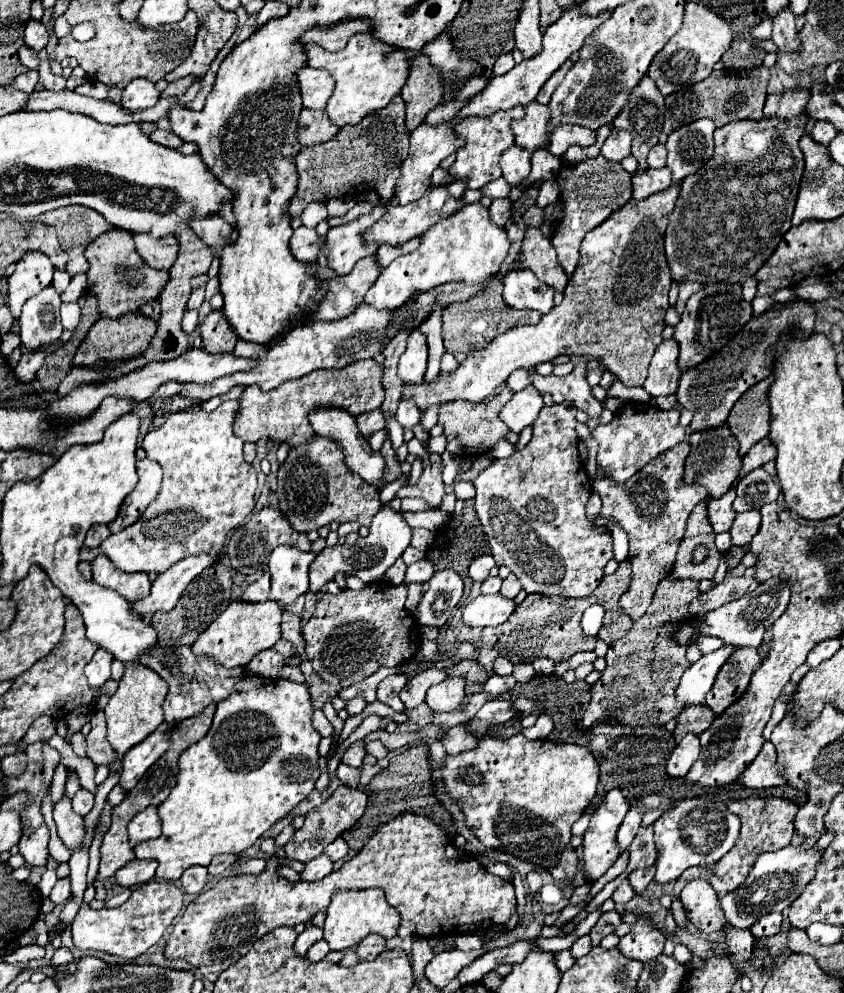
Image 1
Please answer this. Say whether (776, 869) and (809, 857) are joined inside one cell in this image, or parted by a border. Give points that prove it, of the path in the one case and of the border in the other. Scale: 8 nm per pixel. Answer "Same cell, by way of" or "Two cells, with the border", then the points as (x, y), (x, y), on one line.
Same cell, by way of (792, 863)

